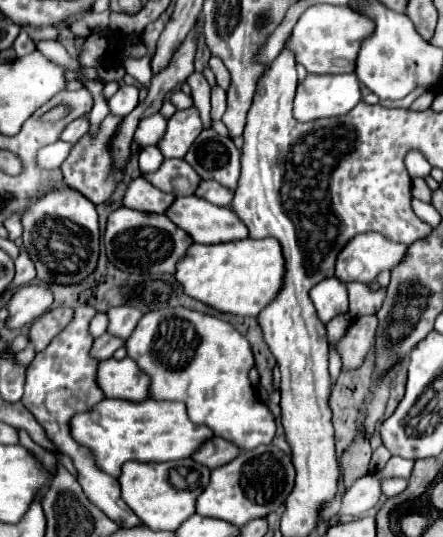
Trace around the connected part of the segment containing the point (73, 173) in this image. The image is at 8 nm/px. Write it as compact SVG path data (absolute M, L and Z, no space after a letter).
M109 113L97 133L91 133L87 131L71 149L67 161L61 165L61 171L63 171L63 185L69 187L69 189L75 189L79 193L83 193L83 197L87 197L89 201L93 201L95 205L99 203L105 203L113 191L117 189L117 185L123 181L125 177L125 169L115 169L115 157L113 157L113 147L111 147L111 141L119 129L119 125L123 123L123 117L117 117L113 113Z

